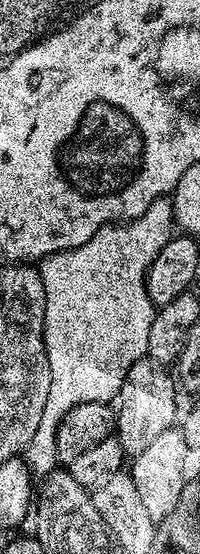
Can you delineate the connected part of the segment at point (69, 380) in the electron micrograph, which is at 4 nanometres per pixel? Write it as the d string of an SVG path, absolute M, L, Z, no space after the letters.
M136 219L130 223L98 229L89 243L44 257L38 266L45 291L43 342L49 359L51 382L49 399L45 399L45 411L41 411L41 423L25 450L27 467L36 478L47 477L60 464L55 432L61 419L65 419L65 415L69 415L69 411L81 403L114 402L115 396L121 391L121 383L125 383L129 367L144 360L149 343L149 327L153 327L157 312L156 305L147 294L147 268L153 259L157 259L161 247L165 247L165 243L173 236L170 220L147 220Z

